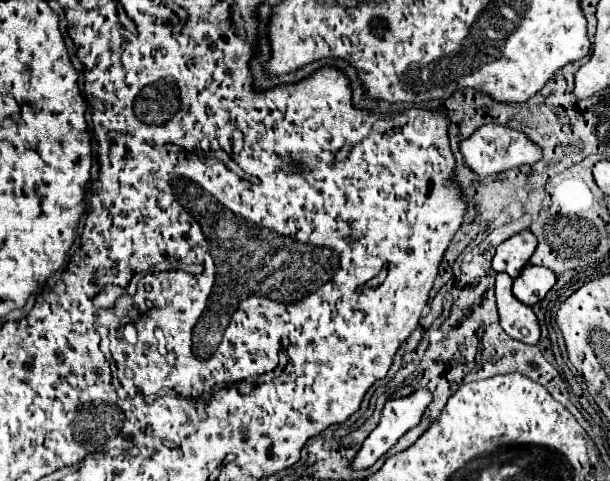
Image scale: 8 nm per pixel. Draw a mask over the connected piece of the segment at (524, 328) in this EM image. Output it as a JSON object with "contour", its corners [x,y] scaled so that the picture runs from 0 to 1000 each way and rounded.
{"contour":[[[815,568],[811,613],[815,613],[821,680],[834,701],[857,709],[864,717],[880,717],[887,705],[887,680],[884,680],[880,655],[874,651],[870,638],[844,622],[838,593],[841,593],[841,580],[834,572]]]}

